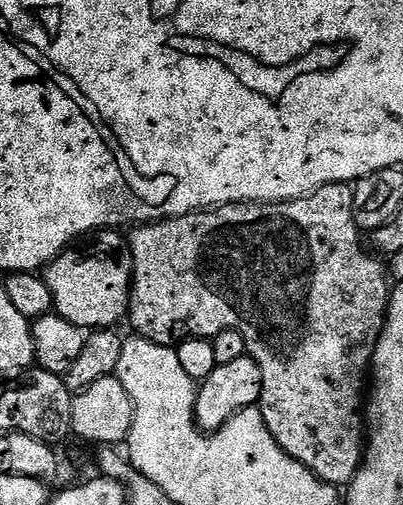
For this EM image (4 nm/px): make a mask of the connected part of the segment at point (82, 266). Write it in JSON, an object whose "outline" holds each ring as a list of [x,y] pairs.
{"outline":[[[116,228],[99,229],[95,234],[97,242],[93,245],[93,253],[80,253],[77,247],[70,247],[50,261],[43,270],[47,287],[51,287],[51,299],[56,313],[67,323],[75,323],[75,327],[83,327],[86,331],[95,329],[112,329],[126,320],[129,311],[129,287],[133,283],[133,260],[124,236],[120,237]]]}

